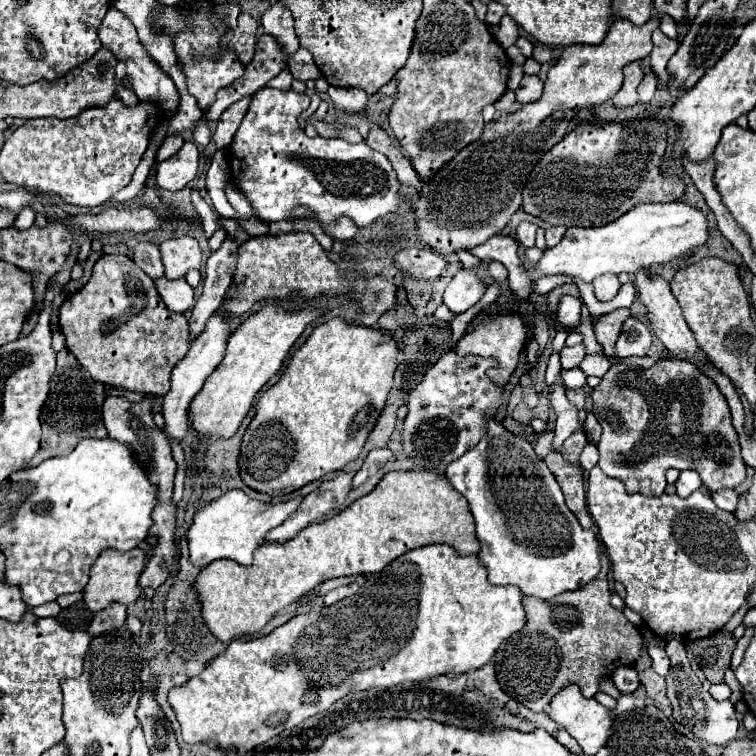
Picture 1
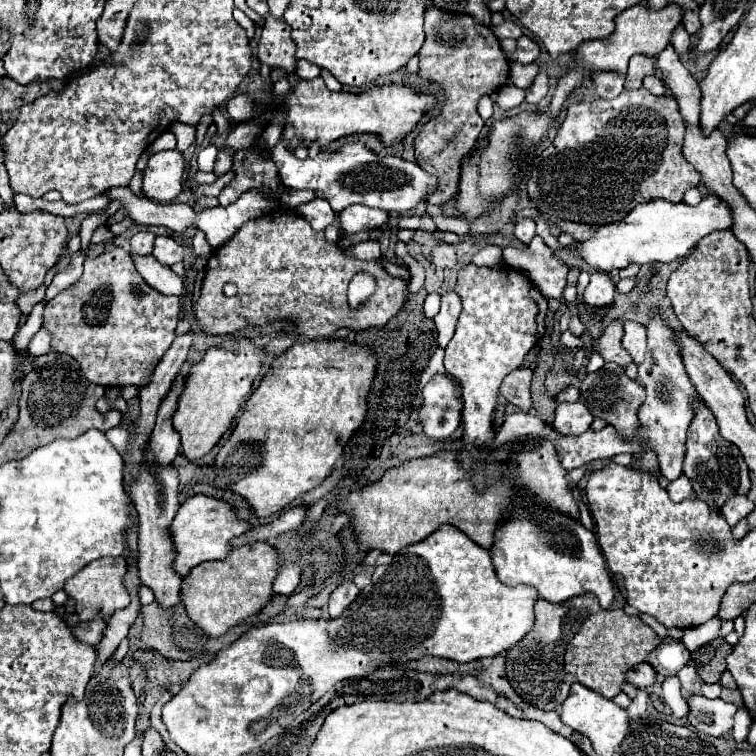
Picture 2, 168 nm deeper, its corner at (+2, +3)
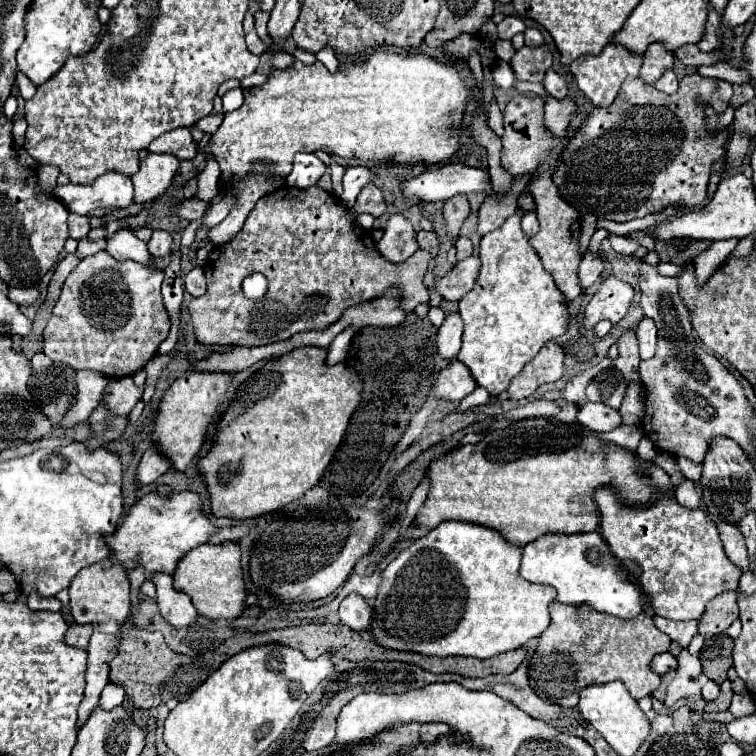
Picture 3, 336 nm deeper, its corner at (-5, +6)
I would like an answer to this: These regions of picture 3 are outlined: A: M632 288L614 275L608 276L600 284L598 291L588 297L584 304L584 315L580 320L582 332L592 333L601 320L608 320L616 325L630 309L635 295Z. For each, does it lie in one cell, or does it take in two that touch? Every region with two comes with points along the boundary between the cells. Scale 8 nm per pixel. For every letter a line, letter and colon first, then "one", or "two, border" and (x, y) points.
A: one

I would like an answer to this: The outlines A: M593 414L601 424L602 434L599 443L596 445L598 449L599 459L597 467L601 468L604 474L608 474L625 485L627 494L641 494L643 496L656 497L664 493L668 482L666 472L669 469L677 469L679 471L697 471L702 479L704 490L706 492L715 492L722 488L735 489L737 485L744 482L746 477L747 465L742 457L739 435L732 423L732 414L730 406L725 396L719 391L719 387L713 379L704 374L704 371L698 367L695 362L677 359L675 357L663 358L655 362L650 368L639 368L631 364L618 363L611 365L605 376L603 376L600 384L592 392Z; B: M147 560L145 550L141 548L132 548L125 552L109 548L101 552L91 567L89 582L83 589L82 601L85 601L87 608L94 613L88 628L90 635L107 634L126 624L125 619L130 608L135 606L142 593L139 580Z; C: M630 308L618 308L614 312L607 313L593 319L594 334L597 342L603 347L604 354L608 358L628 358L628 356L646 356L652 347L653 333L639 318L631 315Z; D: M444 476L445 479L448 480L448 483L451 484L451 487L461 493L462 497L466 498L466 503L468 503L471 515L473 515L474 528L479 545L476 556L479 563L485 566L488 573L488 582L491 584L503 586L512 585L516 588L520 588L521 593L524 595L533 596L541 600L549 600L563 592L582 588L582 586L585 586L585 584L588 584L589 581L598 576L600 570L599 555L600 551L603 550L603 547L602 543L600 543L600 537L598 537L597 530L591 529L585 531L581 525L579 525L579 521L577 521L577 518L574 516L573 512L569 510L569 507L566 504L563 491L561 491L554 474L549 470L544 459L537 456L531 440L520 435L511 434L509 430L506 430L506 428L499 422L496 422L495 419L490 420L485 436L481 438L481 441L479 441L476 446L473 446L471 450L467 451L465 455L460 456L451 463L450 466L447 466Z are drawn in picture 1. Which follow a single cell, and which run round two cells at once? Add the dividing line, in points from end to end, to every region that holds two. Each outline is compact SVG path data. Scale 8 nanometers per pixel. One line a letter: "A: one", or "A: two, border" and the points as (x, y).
A: one
B: two, border (129, 608), (122, 603), (111, 602), (94, 613)
C: two, border (630, 315), (621, 324), (620, 331), (613, 343), (615, 356)
D: one

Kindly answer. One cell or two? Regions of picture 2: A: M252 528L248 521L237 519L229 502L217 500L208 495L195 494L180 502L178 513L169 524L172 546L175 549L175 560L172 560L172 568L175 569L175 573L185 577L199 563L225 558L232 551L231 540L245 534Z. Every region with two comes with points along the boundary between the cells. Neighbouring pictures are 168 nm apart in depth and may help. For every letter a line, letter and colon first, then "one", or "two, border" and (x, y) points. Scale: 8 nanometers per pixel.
A: one

